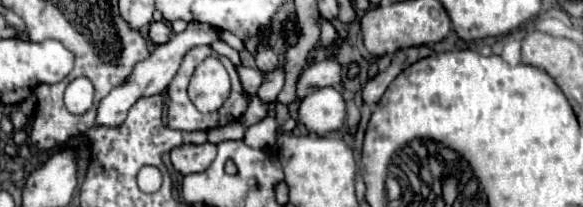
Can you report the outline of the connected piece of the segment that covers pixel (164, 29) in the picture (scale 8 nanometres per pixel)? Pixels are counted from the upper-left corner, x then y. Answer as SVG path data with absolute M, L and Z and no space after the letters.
M159 21L159 23L151 23L151 27L149 27L149 39L151 39L155 45L163 45L163 43L167 43L167 41L171 39L171 35L173 35L173 31L171 31L169 25L163 23L163 21Z

